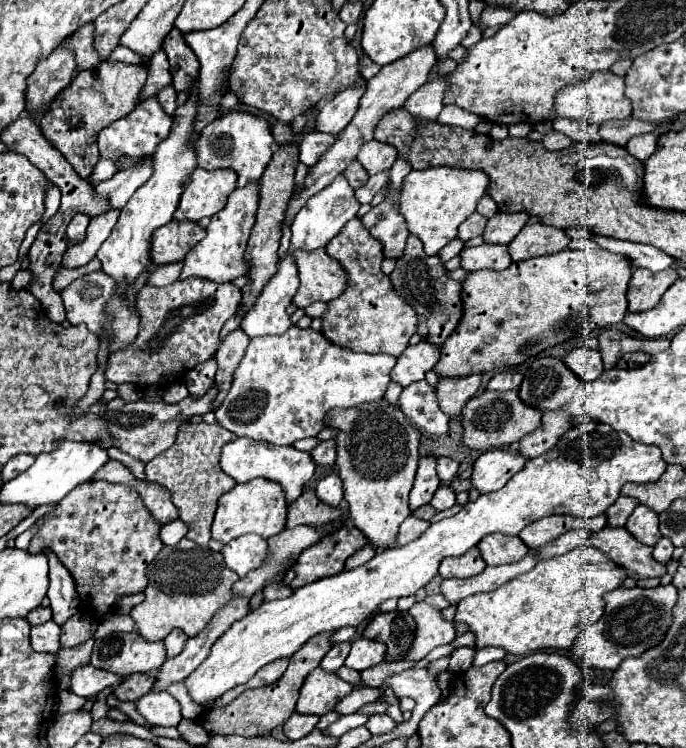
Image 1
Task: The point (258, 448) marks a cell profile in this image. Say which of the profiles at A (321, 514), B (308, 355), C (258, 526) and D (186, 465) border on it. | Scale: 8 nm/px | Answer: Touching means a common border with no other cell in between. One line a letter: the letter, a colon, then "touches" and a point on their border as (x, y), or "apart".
A: touches (296, 498)
B: touches (264, 440)
C: touches (270, 481)
D: touches (220, 464)

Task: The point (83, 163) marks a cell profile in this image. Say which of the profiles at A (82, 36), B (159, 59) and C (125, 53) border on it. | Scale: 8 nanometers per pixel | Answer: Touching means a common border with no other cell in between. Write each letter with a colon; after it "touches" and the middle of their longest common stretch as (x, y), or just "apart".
A: touches (90, 68)
B: touches (144, 83)
C: touches (122, 62)

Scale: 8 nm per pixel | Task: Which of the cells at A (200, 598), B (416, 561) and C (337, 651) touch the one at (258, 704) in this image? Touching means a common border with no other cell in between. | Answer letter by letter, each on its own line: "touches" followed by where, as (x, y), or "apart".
A: apart
B: touches (307, 641)
C: touches (324, 656)

